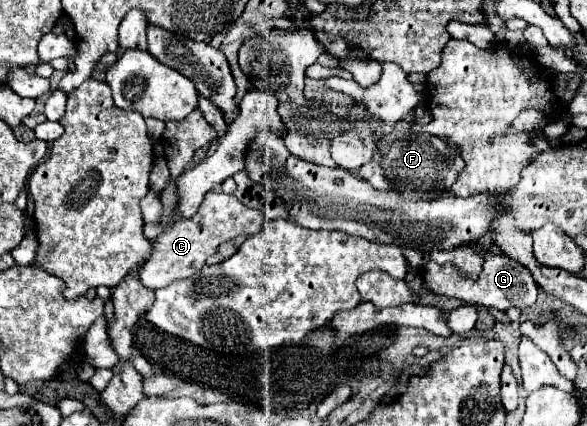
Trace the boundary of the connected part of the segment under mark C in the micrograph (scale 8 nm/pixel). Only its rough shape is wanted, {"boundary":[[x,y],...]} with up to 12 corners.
{"boundary":[[175,181],[161,191],[163,233],[137,271],[161,289],[201,271],[217,247],[263,229],[234,195],[206,194],[175,215]]}

